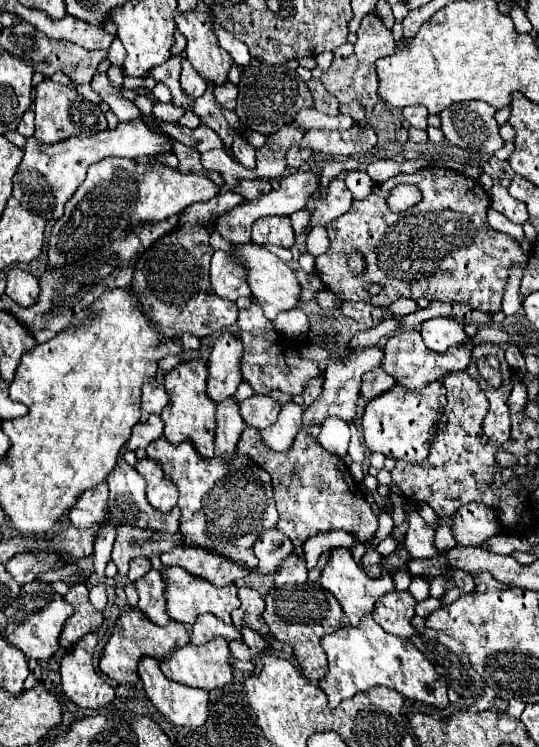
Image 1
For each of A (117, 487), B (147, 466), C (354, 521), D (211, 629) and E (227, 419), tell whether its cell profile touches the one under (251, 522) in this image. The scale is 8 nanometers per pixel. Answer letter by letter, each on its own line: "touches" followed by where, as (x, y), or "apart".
A: touches (180, 516)
B: touches (167, 475)
C: touches (270, 478)
D: apart
E: touches (225, 455)

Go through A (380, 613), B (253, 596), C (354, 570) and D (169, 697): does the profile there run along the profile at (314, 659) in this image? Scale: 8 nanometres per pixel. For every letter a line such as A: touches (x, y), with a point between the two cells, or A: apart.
A: apart
B: touches (263, 616)
C: touches (334, 598)
D: apart

